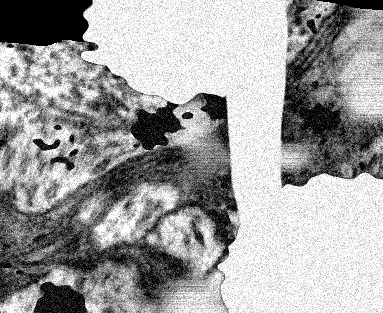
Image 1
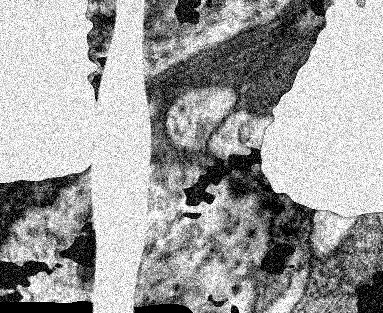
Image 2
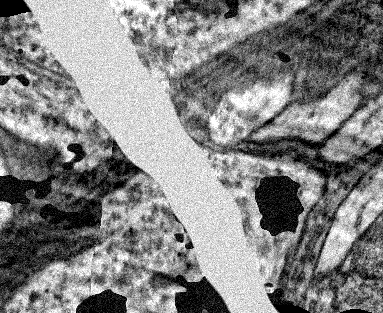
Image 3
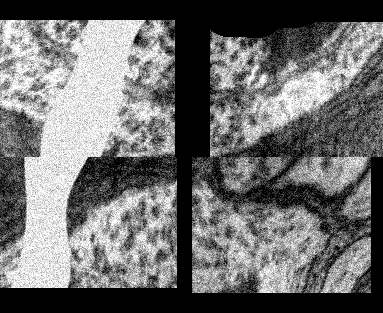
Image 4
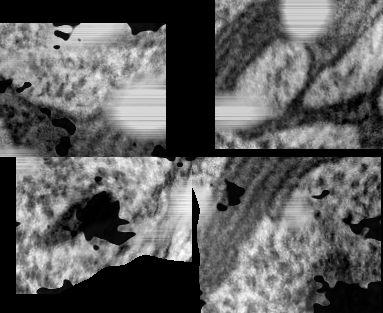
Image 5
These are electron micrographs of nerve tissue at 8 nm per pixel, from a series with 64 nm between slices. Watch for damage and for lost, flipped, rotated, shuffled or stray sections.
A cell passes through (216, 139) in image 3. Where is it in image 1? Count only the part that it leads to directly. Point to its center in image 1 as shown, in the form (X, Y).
(138, 208)

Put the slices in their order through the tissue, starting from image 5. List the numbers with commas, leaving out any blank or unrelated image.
5, 4, 3, 2, 1

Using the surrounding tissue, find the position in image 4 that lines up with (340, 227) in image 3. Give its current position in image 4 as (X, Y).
(333, 278)

